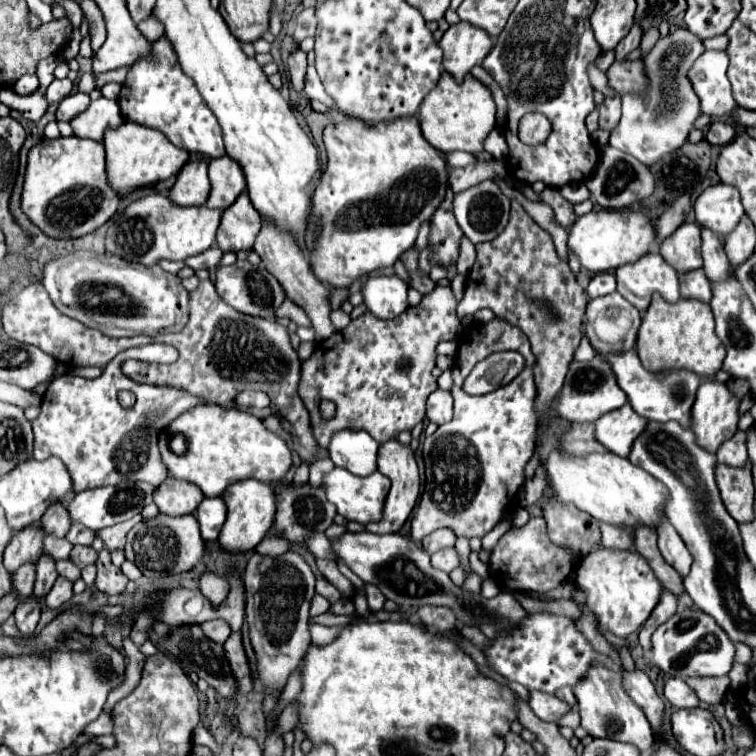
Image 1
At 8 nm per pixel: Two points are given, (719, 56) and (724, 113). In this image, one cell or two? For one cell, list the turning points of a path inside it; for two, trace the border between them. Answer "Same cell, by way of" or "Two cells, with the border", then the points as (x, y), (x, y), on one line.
Same cell, by way of (716, 85)

